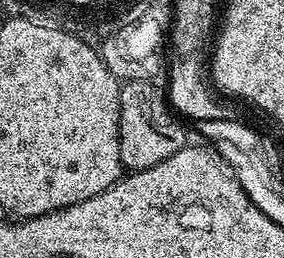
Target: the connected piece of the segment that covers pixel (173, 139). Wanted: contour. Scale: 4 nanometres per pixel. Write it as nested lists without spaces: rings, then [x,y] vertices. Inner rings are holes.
[[[127,79],[121,84],[120,93],[120,157],[127,172],[143,171],[152,165],[160,165],[172,153],[187,146],[186,131],[181,127],[179,116],[172,110],[169,102],[158,92],[153,83]]]

